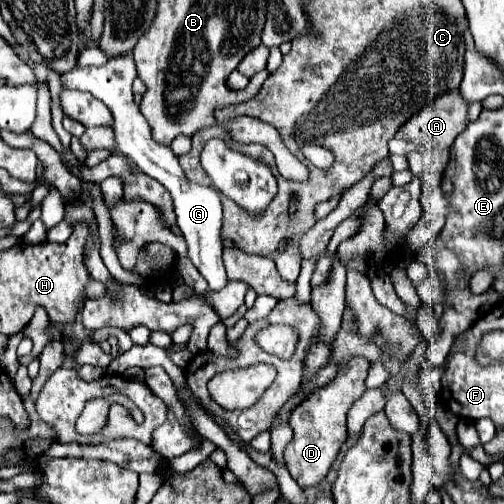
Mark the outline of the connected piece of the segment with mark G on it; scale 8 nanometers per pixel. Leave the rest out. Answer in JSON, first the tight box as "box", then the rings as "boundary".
{"box":[61,54,229,292],"boundary":[[[125,54],[123,58],[113,58],[105,66],[89,68],[87,72],[89,74],[85,74],[83,68],[73,68],[73,70],[69,70],[69,74],[61,74],[63,88],[91,92],[95,98],[99,98],[101,102],[107,104],[107,108],[113,112],[113,118],[115,118],[115,128],[113,128],[115,130],[115,152],[121,152],[127,158],[131,158],[143,174],[159,180],[171,192],[175,214],[177,214],[177,226],[181,230],[183,240],[187,242],[187,256],[195,264],[195,268],[205,276],[205,280],[209,282],[209,290],[219,292],[221,288],[225,288],[225,284],[229,280],[227,280],[225,266],[221,260],[221,252],[223,252],[221,202],[219,202],[217,190],[187,180],[183,174],[183,168],[179,164],[179,158],[173,154],[173,150],[169,146],[159,146],[151,138],[151,130],[149,130],[143,114],[139,112],[139,108],[133,102],[131,84],[137,78],[137,70],[135,70],[135,62],[133,62],[131,54]]]}

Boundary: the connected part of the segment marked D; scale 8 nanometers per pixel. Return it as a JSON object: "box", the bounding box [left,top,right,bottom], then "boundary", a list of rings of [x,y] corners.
{"box":[285,382,363,488],"boundary":[[[331,382],[291,412],[289,426],[293,428],[293,440],[285,448],[285,466],[301,488],[317,486],[327,476],[343,442],[347,440],[347,412],[363,392],[363,382]]]}

